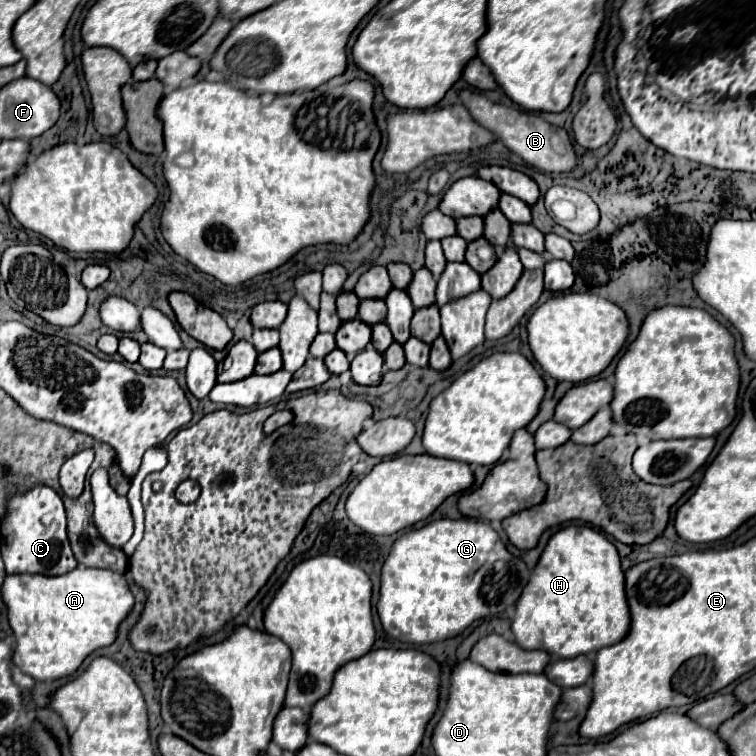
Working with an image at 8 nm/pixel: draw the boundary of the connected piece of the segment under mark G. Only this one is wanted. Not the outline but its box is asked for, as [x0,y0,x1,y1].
[377,519,529,643]

